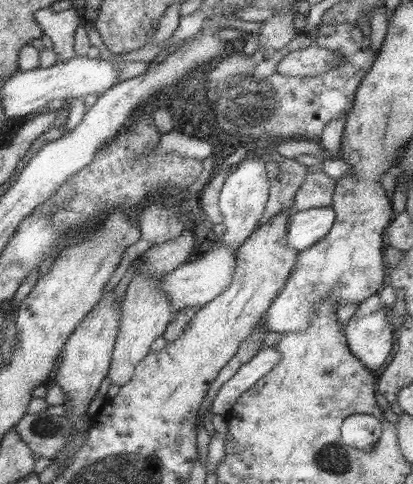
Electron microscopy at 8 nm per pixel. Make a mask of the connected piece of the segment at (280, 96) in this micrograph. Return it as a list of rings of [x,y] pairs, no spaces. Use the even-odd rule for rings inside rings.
[[[348,22],[320,24],[312,36],[298,32],[278,50],[258,48],[251,56],[230,51],[227,58],[205,73],[205,96],[218,118],[218,128],[224,132],[250,138],[319,140],[322,128],[330,120],[344,117],[349,112],[354,91],[374,63],[376,53],[378,50],[370,47],[370,38],[357,26]],[[312,40],[320,48],[340,52],[340,66],[313,77],[282,76],[276,72],[277,63],[285,54],[306,48]]]

